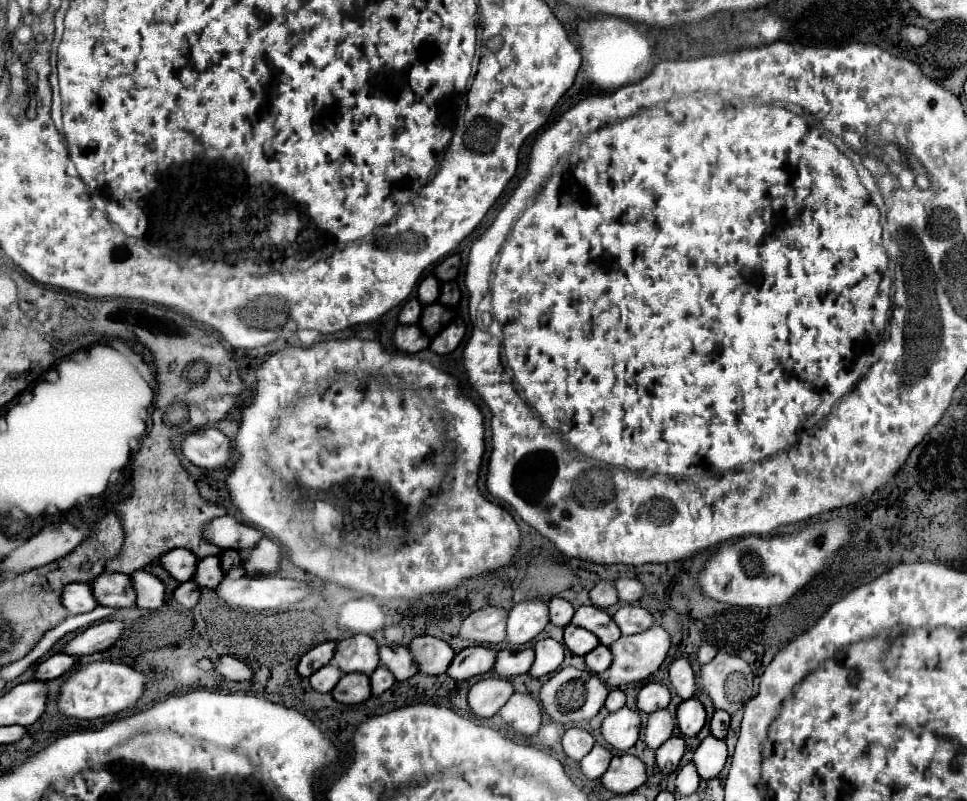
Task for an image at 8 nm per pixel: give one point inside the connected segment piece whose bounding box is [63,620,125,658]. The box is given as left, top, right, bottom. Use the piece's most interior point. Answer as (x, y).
(100, 636)

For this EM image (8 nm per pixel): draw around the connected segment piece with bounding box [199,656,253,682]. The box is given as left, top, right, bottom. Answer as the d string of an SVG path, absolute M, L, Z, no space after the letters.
M221 656L217 662L201 660L199 666L205 668L205 670L213 668L213 670L217 670L223 678L227 678L227 680L237 680L237 682L239 682L239 680L249 680L249 678L253 676L253 670L251 670L247 664L243 664L241 660L233 658L233 656Z

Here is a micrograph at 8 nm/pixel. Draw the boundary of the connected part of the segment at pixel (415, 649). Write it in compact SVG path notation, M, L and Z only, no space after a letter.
M417 636L407 648L415 658L419 672L429 676L443 674L455 656L453 648L447 642L433 636Z

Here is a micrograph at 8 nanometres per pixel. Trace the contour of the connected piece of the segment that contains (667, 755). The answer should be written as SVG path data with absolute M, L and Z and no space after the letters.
M669 738L659 750L657 750L657 766L663 774L671 774L677 770L681 758L685 752L685 740L683 738Z

